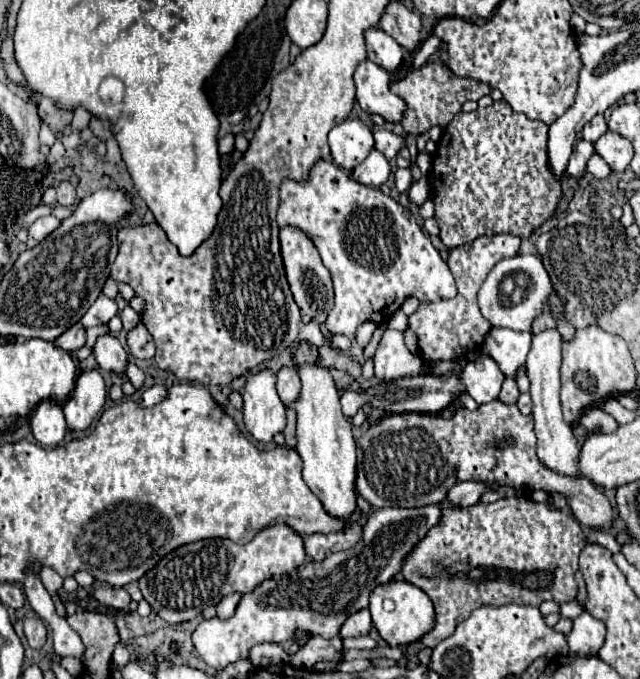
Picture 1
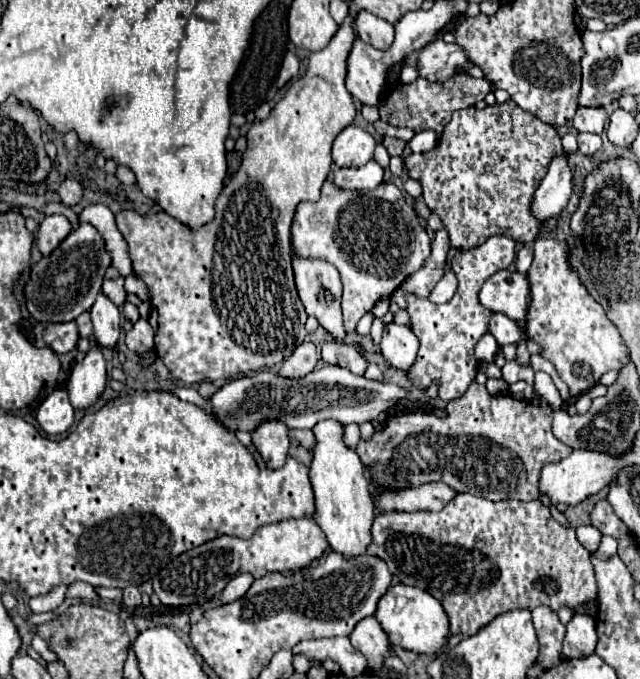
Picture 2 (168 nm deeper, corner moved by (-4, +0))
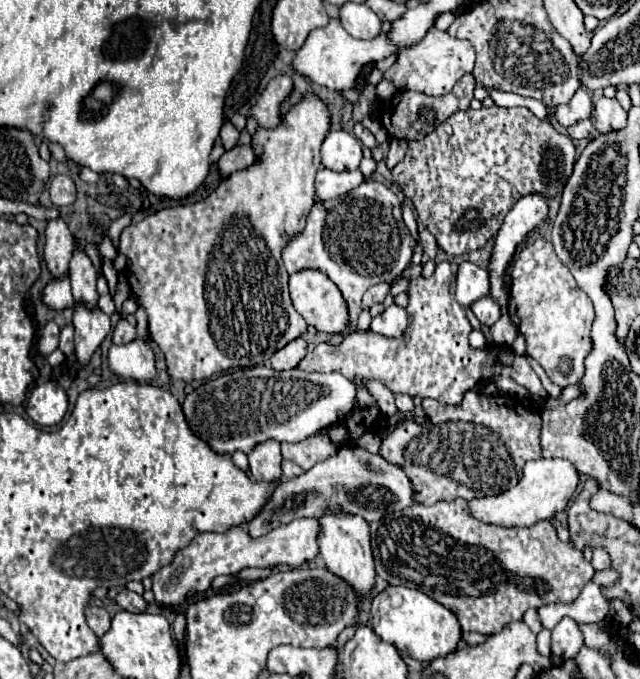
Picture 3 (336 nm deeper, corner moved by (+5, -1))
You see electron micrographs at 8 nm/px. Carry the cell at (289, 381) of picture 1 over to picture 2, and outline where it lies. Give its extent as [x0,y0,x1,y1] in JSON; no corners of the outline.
[279,343,317,379]

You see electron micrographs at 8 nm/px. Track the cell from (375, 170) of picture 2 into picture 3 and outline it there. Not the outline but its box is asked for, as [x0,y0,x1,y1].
[316,168,364,202]

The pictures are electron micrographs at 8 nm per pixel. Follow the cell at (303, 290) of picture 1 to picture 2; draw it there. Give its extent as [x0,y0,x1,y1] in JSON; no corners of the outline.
[293,255,347,341]

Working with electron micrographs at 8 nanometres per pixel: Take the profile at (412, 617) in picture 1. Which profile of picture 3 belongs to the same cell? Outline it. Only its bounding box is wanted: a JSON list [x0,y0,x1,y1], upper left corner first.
[370,586,462,662]

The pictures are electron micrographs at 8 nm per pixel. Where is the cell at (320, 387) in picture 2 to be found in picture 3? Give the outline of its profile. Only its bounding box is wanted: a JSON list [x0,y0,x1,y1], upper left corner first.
[184,366,354,454]

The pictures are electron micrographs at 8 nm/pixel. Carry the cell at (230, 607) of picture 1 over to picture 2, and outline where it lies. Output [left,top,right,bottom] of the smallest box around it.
[221,573,253,605]

